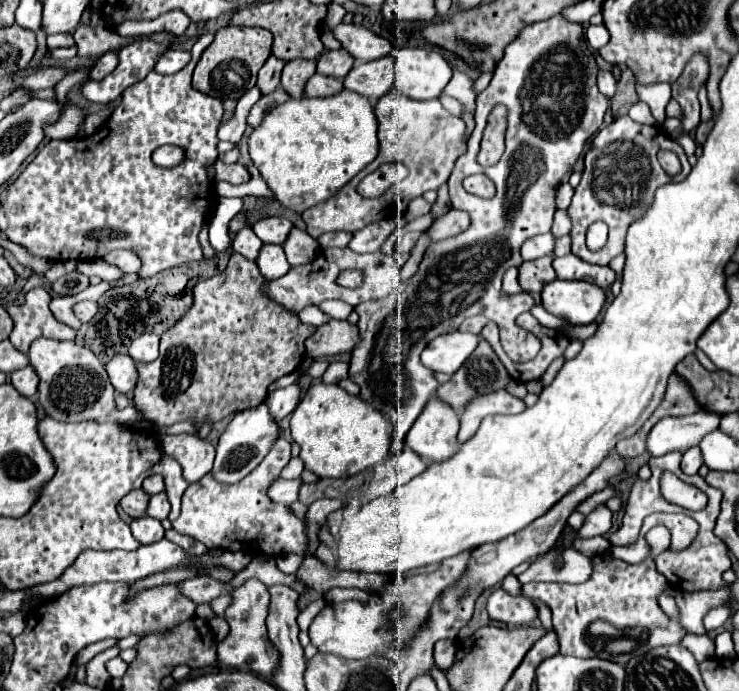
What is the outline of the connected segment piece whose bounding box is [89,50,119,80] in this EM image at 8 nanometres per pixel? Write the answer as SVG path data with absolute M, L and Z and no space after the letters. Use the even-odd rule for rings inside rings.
M111 50L111 52L105 52L99 60L97 60L97 64L93 66L93 70L89 72L89 80L101 80L101 78L105 78L107 74L111 74L113 70L115 70L115 66L117 66L117 52L115 50Z

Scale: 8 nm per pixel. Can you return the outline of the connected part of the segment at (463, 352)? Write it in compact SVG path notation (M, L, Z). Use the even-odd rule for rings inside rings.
M449 332L437 336L425 350L421 352L421 362L433 372L453 374L461 368L461 364L469 358L469 354L477 348L479 336L469 332Z

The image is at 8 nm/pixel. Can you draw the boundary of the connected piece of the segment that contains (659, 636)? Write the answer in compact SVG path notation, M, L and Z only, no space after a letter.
M655 526L649 530L646 539L651 548L651 554L639 564L627 564L623 560L609 558L605 554L595 556L595 572L593 578L585 584L525 584L523 594L527 598L543 600L553 612L553 628L559 634L561 654L571 654L579 658L593 658L597 652L585 644L587 626L595 620L603 620L613 624L615 628L635 628L641 626L649 632L649 648L679 644L687 634L675 620L667 618L661 612L657 602L659 594L667 588L665 576L655 568L655 558L671 544L671 534L665 526Z

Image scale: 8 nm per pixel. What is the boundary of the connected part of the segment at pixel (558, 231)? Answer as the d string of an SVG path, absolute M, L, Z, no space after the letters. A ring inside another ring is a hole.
M557 209L554 214L554 220L551 232L559 238L563 235L569 234L572 228L571 220L567 210Z

